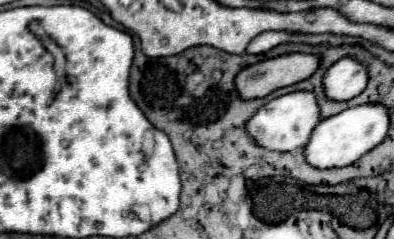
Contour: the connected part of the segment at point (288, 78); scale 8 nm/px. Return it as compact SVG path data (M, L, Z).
M279 55L241 69L235 77L235 87L241 99L257 99L273 93L279 87L287 87L311 77L317 67L319 57L315 55Z

